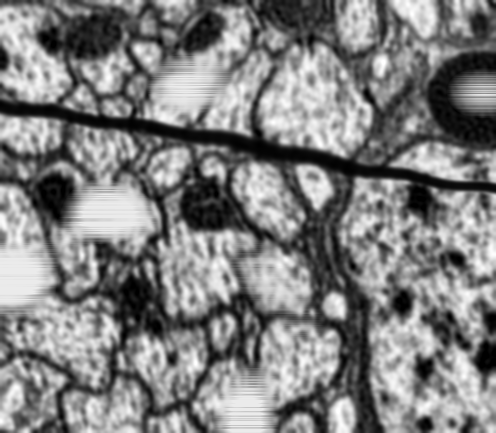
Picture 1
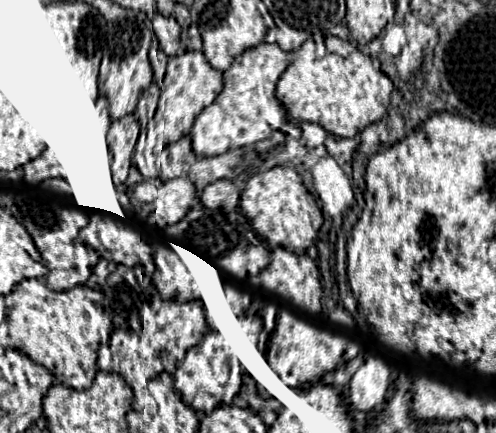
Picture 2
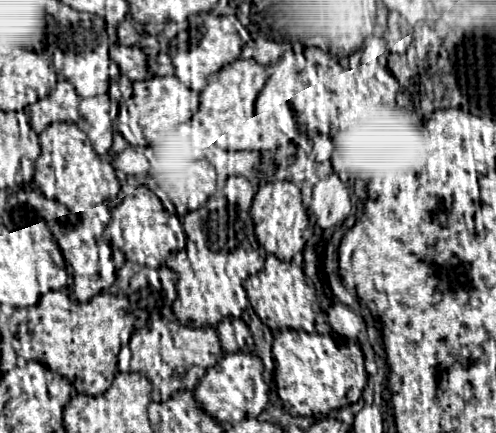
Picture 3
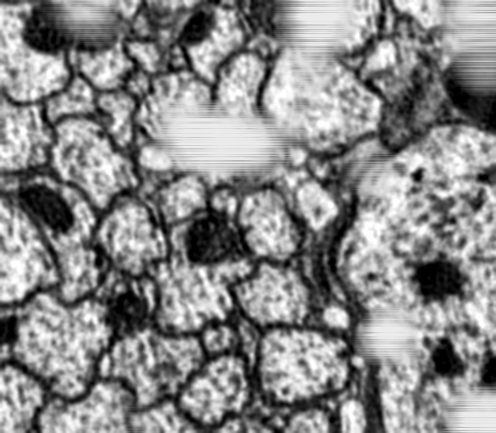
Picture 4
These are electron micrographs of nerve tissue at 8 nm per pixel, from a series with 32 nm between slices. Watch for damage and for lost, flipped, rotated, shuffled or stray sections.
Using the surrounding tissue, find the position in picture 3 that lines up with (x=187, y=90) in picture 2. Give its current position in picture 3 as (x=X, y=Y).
(x=162, y=107)

